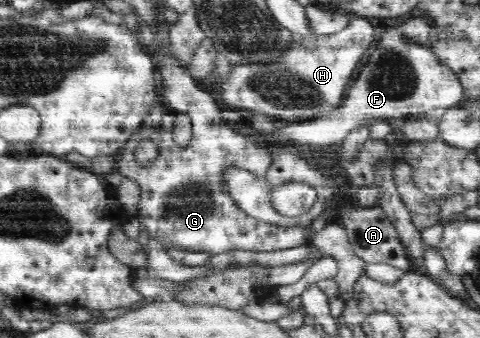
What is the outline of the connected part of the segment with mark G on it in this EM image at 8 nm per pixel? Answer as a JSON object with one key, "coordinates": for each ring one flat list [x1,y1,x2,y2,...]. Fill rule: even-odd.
{"coordinates":[[159,18,154,28,157,35,157,39,154,39,153,44,155,47,154,53,159,55,155,63,157,63,156,66,159,66,159,71,157,72,161,75,161,84,158,86,160,96,171,111,189,115,192,139,190,139,190,143,186,147,180,147,174,141,174,133,172,131,165,131,162,127,151,129,147,125,130,135,126,140,125,146,116,155,115,171,126,179,135,181,140,186,140,201,137,205,137,213,134,216,144,225,149,239,161,241,166,250,168,247,177,247,186,251,205,251,211,255,234,251,234,249,278,251,278,249,304,246,306,239,308,239,308,228,302,226,280,227,262,222,260,219,251,218,242,208,238,207,238,204,234,203,234,199,230,197,230,192,226,190,224,171,228,167,239,167,254,173,258,177,264,177,268,173,270,165,272,165,268,147,254,143,252,138,236,132,232,124,228,124,222,119,222,113,220,113,218,105,214,103,210,92,199,89,188,70,175,57,169,55,169,24,163,18],[142,140,156,142,158,150,160,150,158,159,154,163,148,163,146,167,138,165,134,161,134,150,139,147]]}

